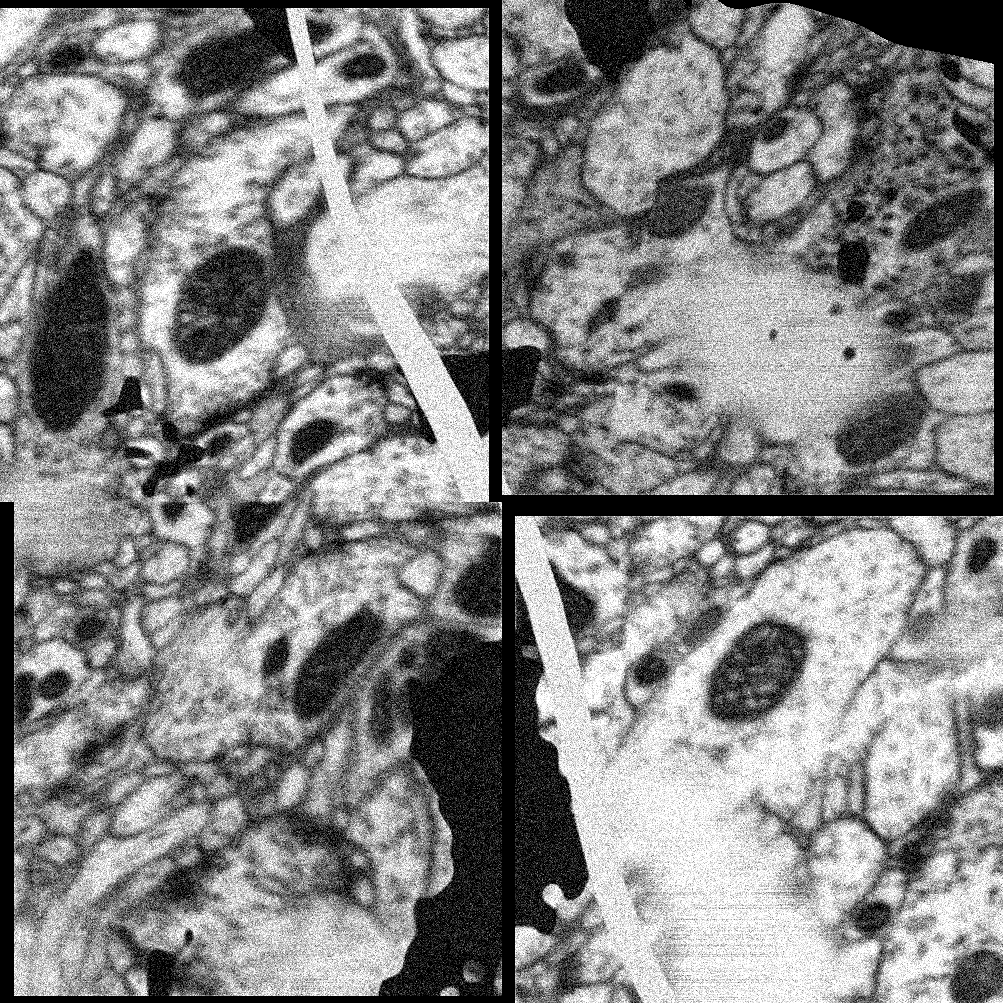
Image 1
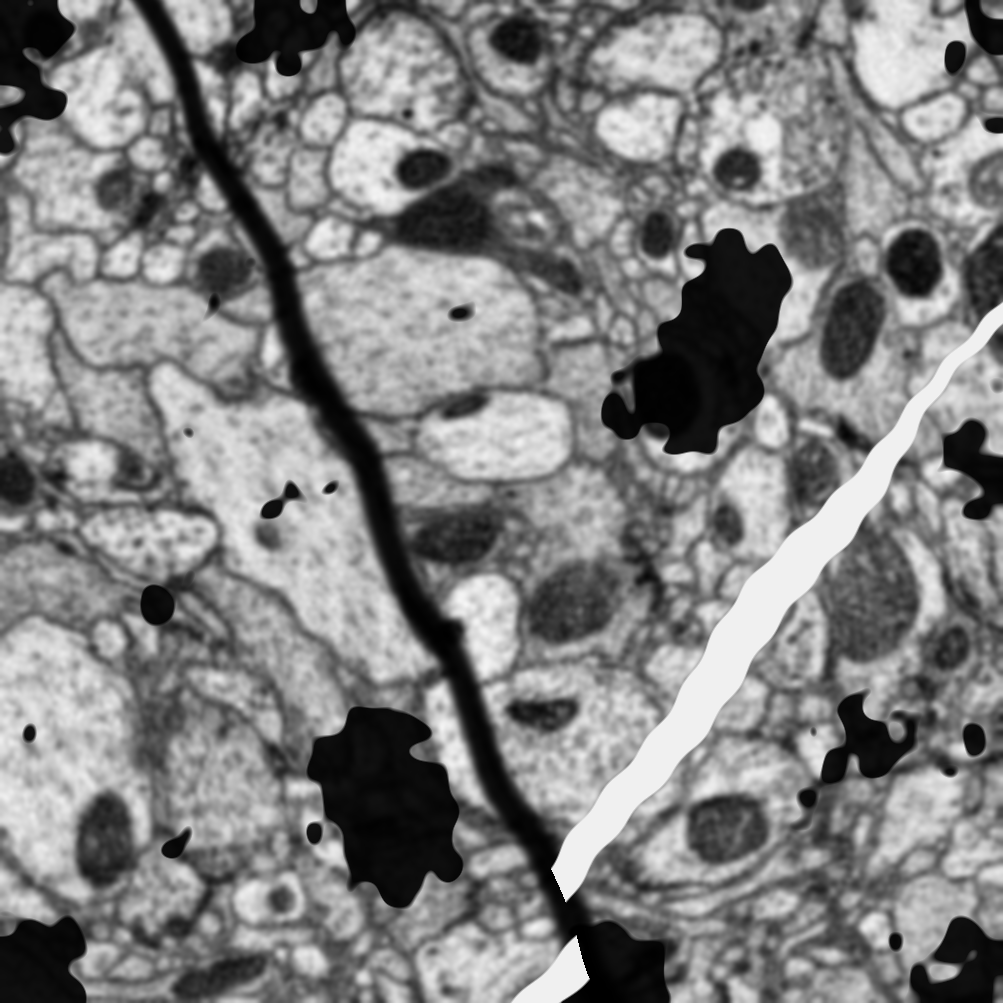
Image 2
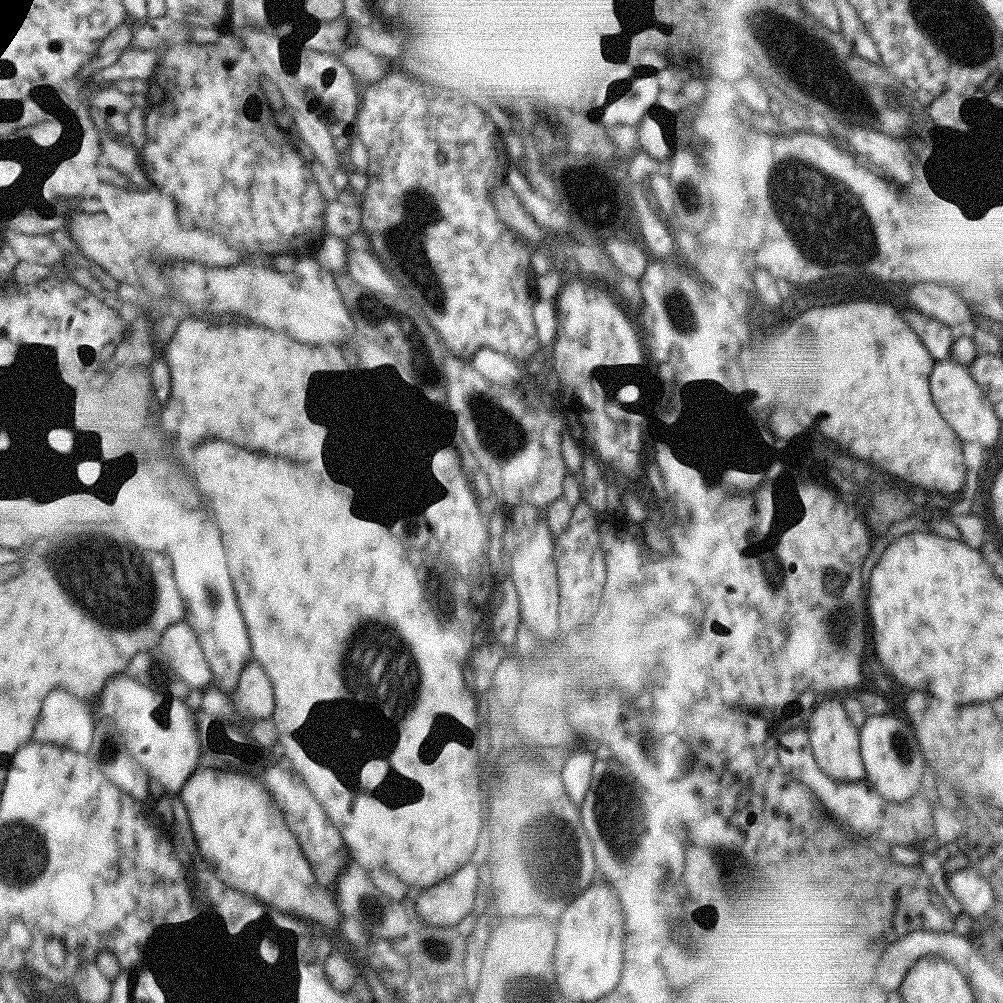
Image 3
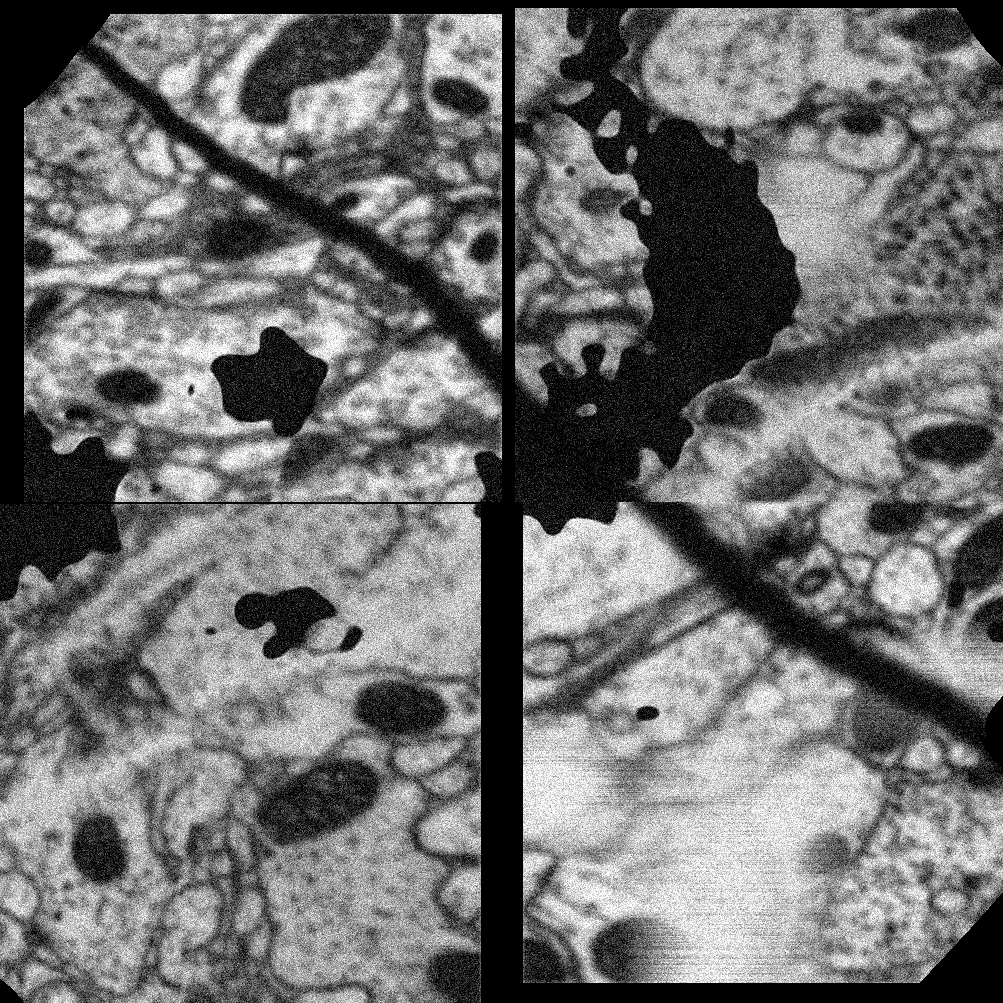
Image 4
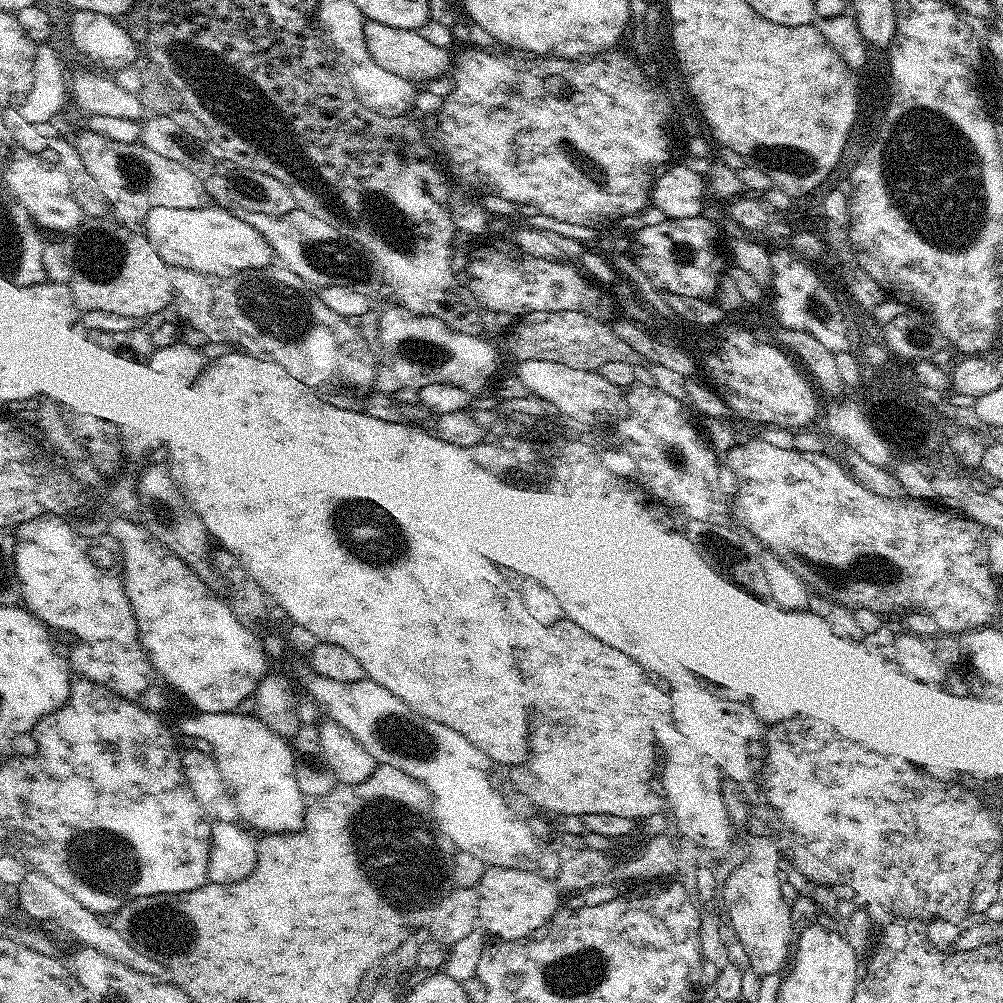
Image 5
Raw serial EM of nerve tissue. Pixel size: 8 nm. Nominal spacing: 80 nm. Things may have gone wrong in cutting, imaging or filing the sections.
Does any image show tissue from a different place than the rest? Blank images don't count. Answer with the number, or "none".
2

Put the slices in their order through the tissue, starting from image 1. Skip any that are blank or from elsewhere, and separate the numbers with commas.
1, 3, 5, 4

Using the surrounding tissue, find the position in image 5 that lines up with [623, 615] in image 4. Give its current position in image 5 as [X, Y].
[285, 604]

